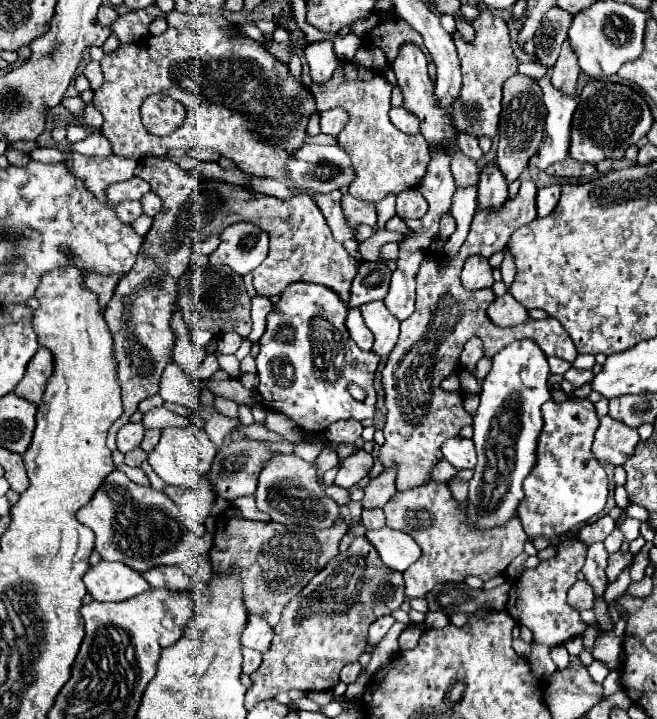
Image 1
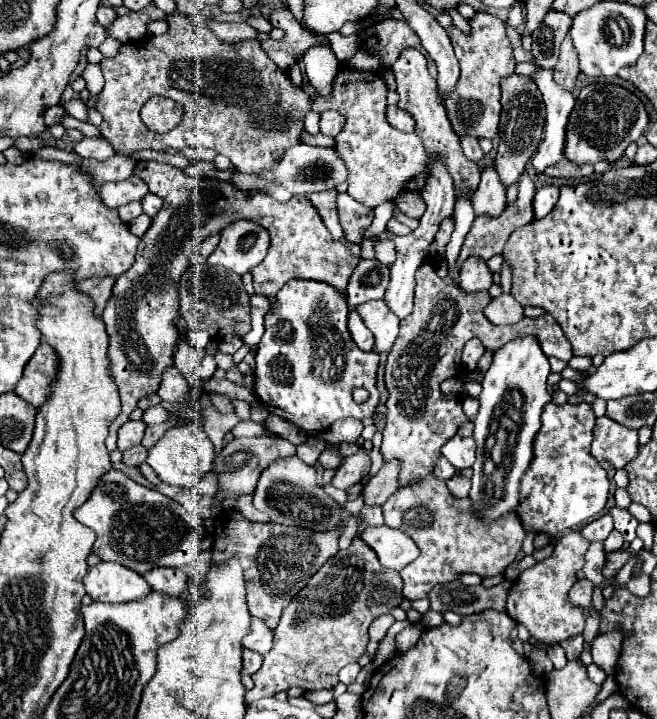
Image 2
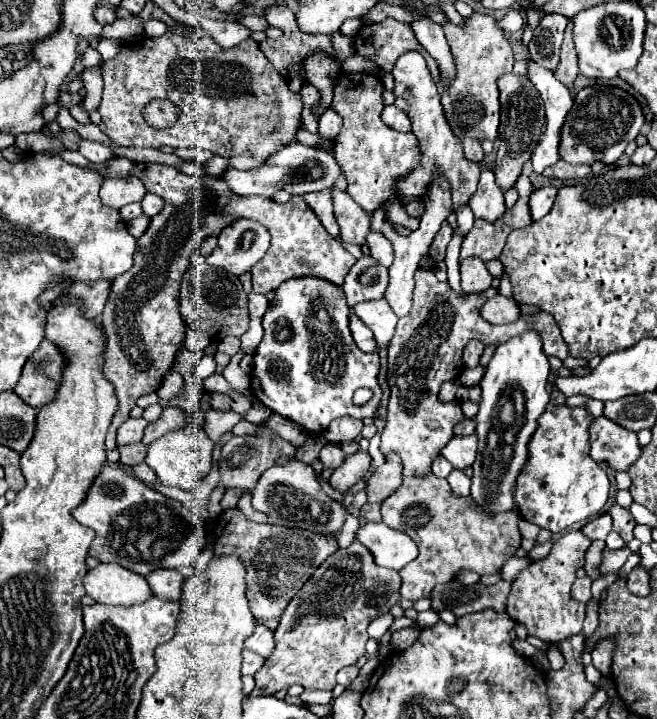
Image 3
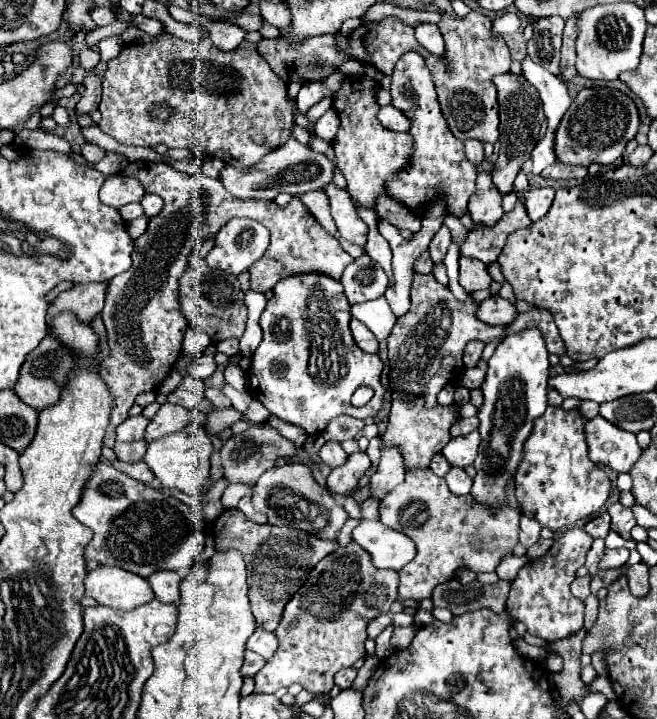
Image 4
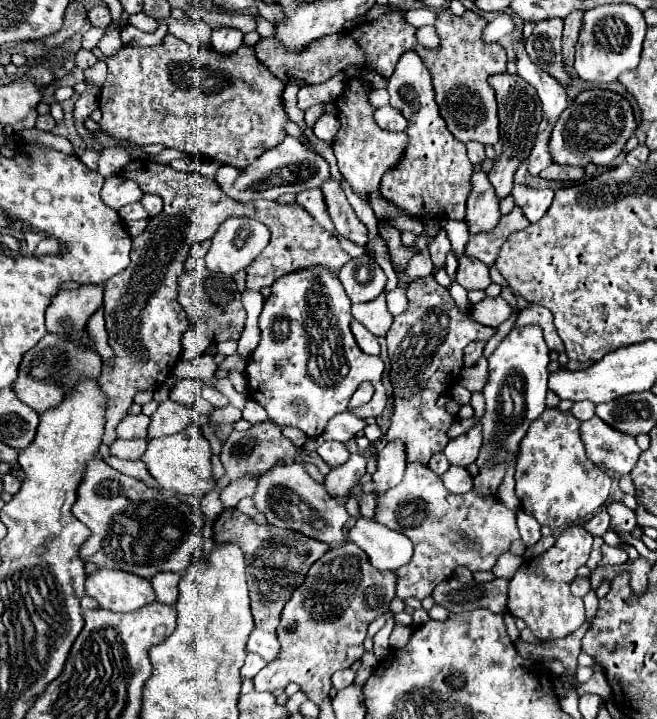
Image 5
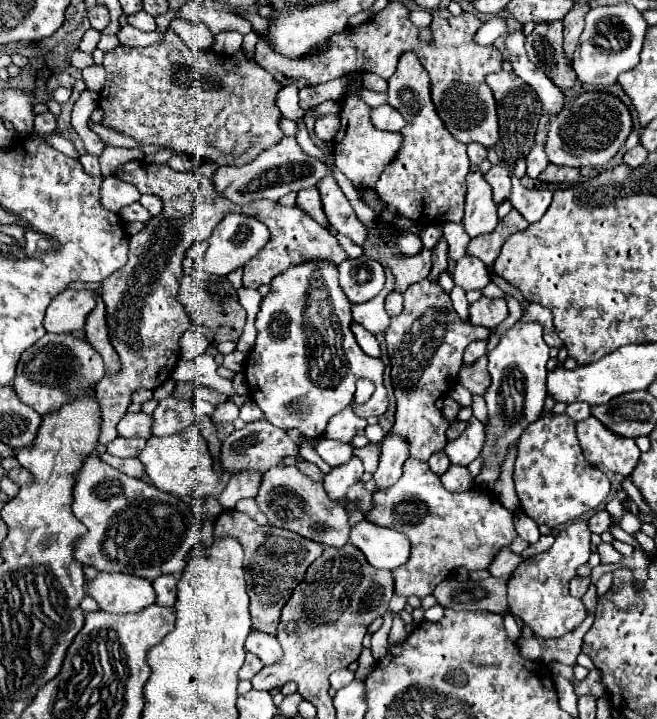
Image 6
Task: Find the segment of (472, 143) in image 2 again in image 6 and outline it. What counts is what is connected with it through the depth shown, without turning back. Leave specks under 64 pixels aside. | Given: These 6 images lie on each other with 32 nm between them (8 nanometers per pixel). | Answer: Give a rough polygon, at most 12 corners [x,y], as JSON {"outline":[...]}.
{"outline":[[468,144],[472,164],[482,164],[488,150],[482,144]]}

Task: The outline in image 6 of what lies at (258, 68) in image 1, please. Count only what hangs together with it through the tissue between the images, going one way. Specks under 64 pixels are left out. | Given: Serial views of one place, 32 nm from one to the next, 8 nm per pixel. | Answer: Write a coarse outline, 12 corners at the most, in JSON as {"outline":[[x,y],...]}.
{"outline":[[168,28],[106,52],[102,124],[240,166],[282,86]]}

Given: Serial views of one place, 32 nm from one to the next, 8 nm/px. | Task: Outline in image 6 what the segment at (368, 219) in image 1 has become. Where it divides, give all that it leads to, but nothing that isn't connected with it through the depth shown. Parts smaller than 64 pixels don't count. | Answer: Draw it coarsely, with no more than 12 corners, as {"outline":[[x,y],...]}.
{"outline":[[328,174],[316,188],[332,230],[362,244],[366,228]]}

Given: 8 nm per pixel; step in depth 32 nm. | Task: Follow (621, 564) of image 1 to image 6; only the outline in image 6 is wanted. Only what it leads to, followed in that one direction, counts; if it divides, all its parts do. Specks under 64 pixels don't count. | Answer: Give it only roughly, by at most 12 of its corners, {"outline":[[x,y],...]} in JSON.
{"outline":[[608,542],[598,544],[598,556],[606,562],[620,562],[622,554]]}

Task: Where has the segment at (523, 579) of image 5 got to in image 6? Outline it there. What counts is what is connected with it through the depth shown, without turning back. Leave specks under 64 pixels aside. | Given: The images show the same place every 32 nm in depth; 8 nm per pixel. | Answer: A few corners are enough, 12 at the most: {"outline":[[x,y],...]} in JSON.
{"outline":[[586,520],[526,558],[508,604],[536,636],[558,638],[586,616],[568,580],[590,556]]}

